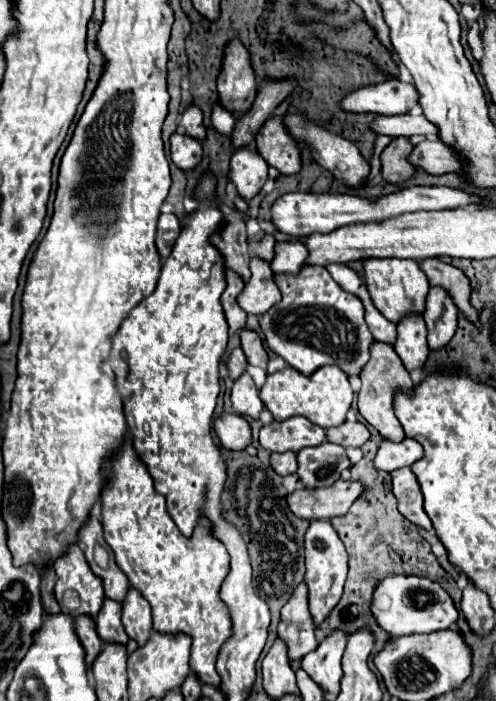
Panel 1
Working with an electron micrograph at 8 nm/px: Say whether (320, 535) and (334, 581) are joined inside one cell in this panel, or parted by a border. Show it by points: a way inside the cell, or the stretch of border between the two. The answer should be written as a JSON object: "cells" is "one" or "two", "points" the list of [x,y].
{"cells":"one","points":[[331,541],[340,578]]}

